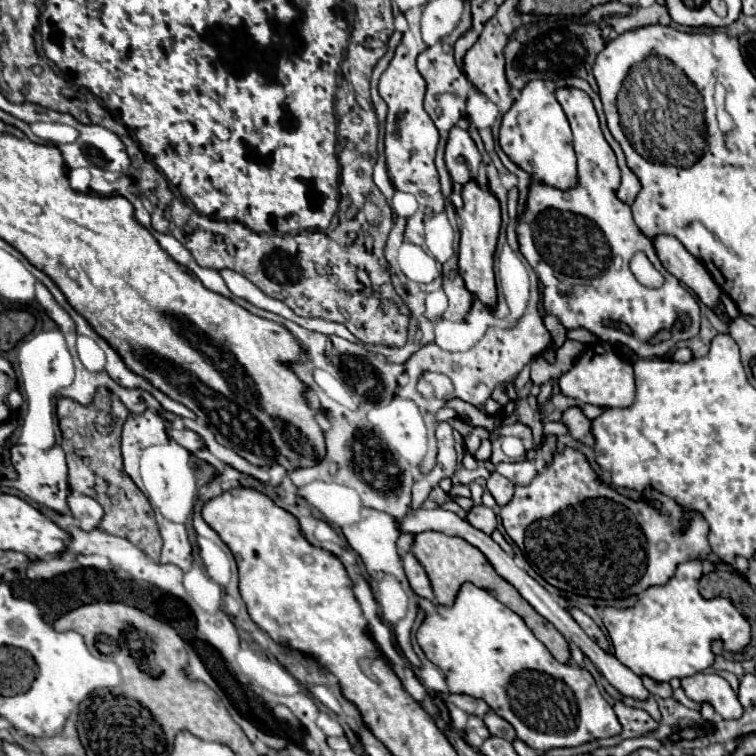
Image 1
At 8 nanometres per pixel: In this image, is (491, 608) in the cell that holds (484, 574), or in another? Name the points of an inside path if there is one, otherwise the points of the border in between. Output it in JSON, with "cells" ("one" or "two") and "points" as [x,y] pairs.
{"cells":"two","points":[[466,583],[471,582],[478,586],[478,588],[487,590],[494,598],[497,598],[511,610]]}

